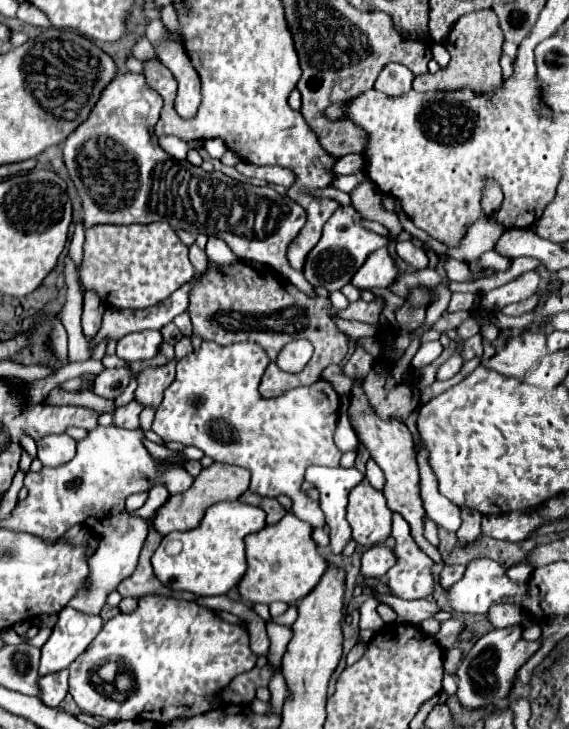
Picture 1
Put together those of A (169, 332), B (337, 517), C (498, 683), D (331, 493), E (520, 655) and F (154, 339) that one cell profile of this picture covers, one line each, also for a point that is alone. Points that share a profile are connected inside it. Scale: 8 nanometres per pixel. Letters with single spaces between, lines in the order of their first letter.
A
B D
C E
F

